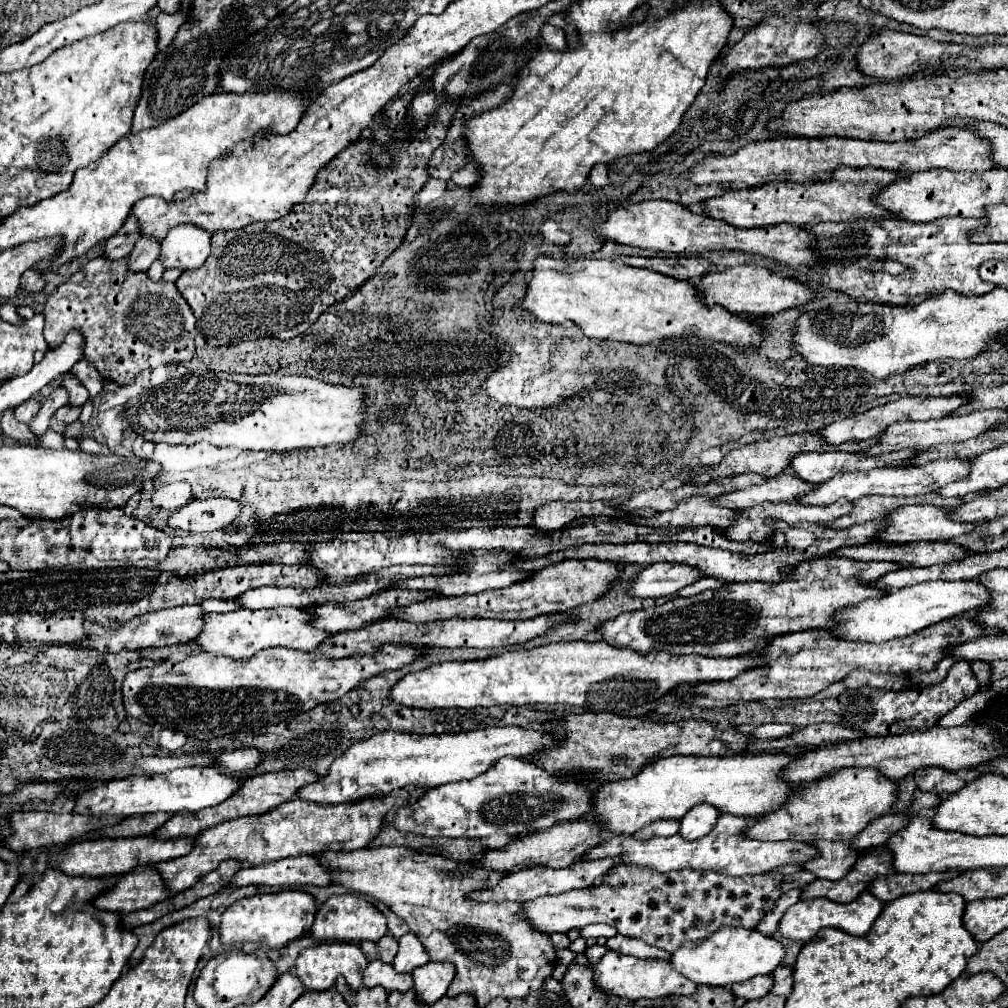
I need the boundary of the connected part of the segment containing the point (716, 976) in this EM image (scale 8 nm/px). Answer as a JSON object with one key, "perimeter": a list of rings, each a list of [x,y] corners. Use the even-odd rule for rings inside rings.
{"perimeter":[[[723,927],[717,933],[713,933],[709,939],[683,943],[671,955],[671,965],[681,975],[695,981],[697,985],[727,987],[733,983],[743,983],[757,975],[771,975],[779,965],[783,965],[783,957],[785,957],[785,947],[773,937],[767,937],[757,929]]]}

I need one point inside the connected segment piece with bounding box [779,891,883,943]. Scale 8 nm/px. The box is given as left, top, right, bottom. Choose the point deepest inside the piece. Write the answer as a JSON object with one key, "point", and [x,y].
{"point":[802,922]}

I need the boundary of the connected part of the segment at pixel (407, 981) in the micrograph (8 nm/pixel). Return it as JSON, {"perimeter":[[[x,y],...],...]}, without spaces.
{"perimeter":[[[371,961],[363,973],[363,985],[365,987],[381,985],[389,993],[393,993],[393,991],[405,993],[405,991],[413,989],[413,977],[409,973],[403,973],[403,975],[397,973],[391,965],[387,965],[383,961]]]}

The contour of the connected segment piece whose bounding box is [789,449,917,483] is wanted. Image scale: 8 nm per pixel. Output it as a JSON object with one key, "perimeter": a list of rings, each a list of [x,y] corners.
{"perimeter":[[[901,449],[897,453],[887,453],[883,457],[863,457],[861,453],[797,453],[791,457],[791,469],[807,483],[823,483],[835,473],[847,471],[863,471],[875,467],[893,467],[909,457],[913,457],[917,449]]]}

